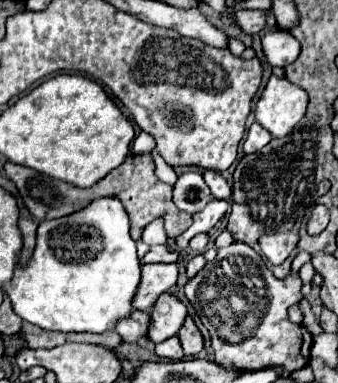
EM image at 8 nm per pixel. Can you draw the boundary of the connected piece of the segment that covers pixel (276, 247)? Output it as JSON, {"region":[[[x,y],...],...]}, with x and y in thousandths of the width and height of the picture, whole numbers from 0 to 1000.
{"region":[[[879,574],[861,606],[849,611],[784,611],[772,621],[772,658],[802,689],[831,689],[885,637],[891,574]]]}

